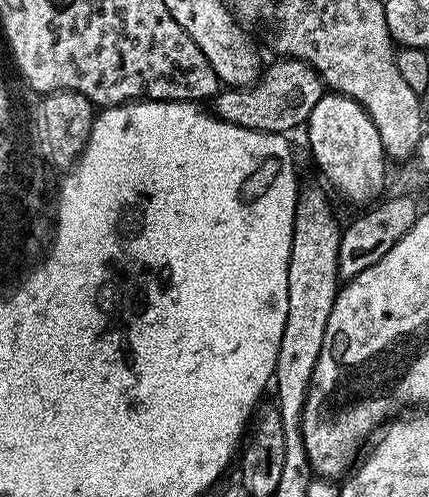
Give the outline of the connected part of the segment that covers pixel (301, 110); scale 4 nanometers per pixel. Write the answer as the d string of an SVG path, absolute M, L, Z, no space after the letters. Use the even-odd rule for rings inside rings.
M281 58L261 72L257 83L250 87L227 88L213 99L213 114L221 121L258 130L263 133L290 133L290 130L307 124L310 112L319 99L324 97L326 86L316 70L302 60Z

